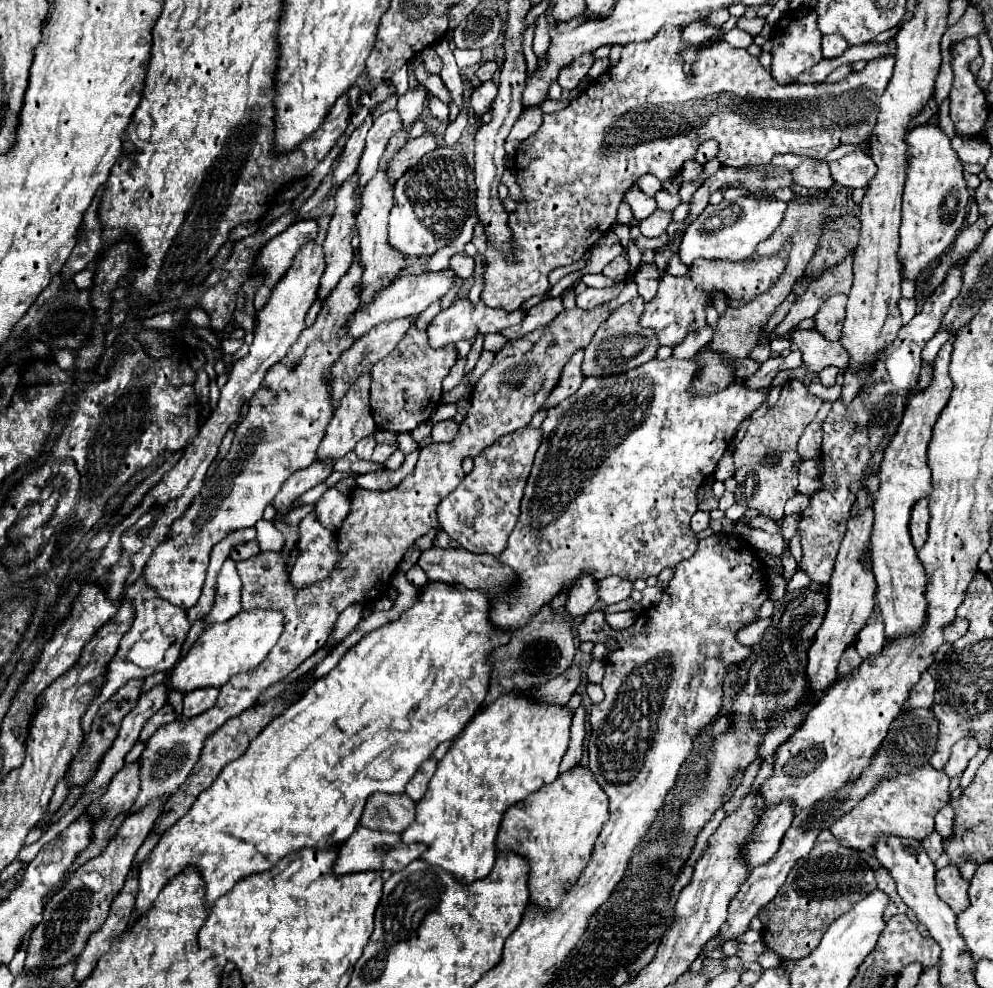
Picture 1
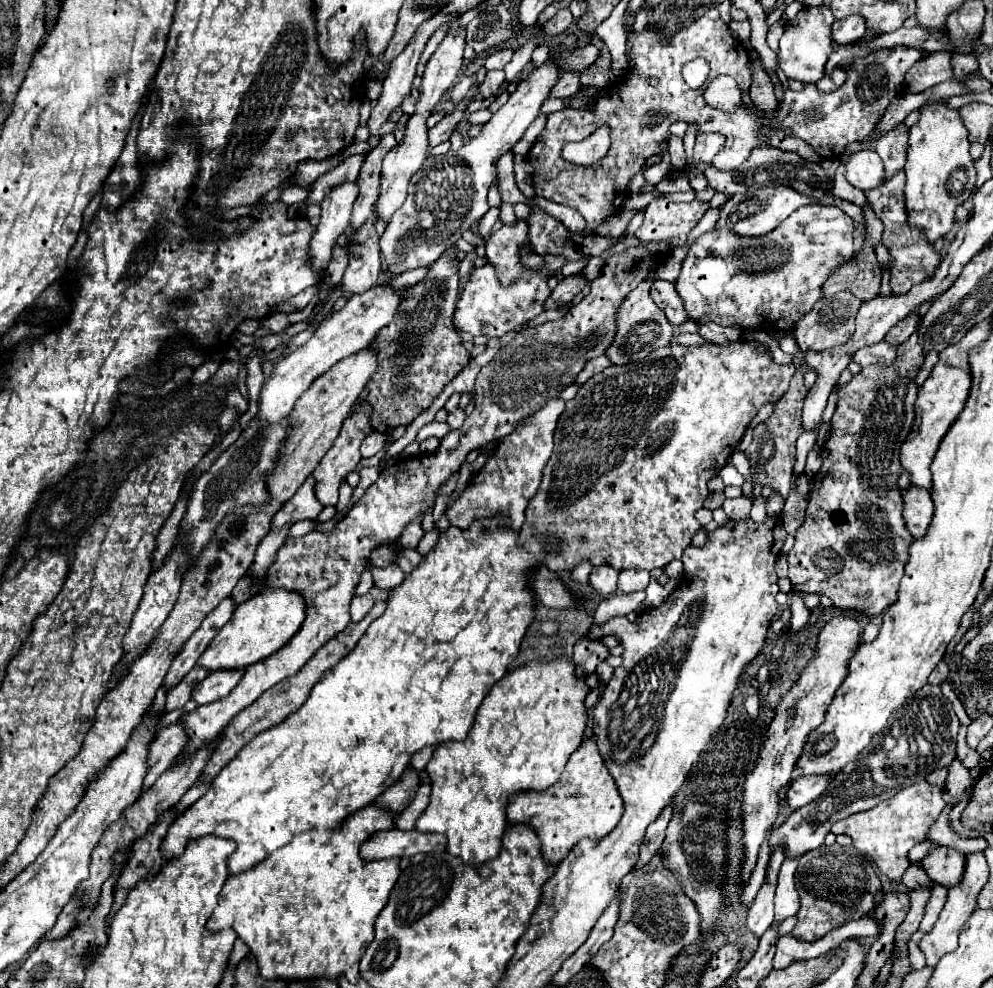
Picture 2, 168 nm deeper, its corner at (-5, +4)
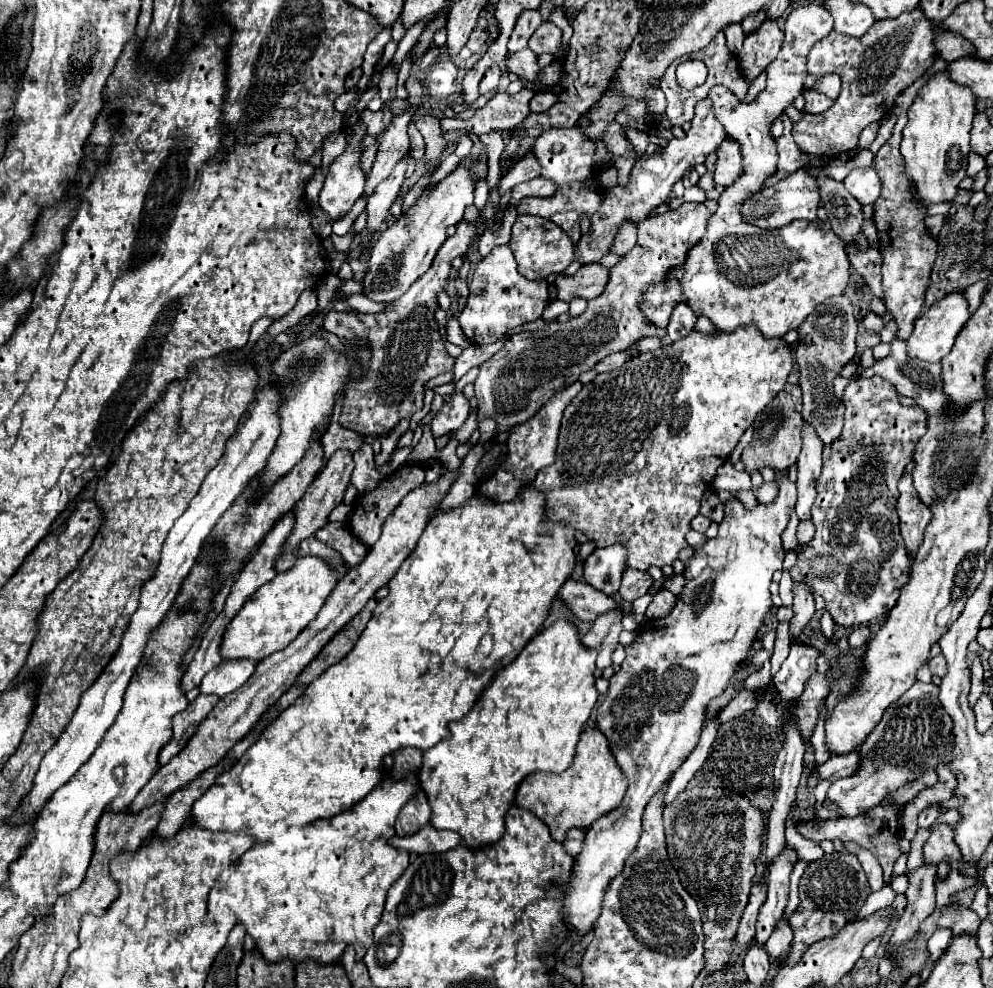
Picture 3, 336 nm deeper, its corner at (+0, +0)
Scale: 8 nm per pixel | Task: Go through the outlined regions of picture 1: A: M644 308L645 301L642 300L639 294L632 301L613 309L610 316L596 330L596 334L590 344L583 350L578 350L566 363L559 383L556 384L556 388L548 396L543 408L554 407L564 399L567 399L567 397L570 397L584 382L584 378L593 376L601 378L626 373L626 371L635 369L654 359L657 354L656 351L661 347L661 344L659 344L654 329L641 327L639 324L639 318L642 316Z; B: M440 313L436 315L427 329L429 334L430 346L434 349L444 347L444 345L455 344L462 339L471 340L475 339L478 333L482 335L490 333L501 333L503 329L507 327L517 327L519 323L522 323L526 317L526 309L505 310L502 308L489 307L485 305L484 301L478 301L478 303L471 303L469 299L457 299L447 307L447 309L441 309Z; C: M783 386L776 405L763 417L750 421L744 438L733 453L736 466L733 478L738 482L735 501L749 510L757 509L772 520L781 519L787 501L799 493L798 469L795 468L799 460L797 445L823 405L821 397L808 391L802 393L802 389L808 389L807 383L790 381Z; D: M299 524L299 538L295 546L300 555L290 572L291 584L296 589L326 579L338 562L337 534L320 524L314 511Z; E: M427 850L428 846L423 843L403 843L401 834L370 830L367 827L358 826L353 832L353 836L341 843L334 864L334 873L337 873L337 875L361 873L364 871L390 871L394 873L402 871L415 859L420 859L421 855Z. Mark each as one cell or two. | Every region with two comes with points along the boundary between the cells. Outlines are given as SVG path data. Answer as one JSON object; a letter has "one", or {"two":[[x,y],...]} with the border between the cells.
{"A":{"two":[[583,349],[584,355],[582,357],[581,371],[585,377]]},"B":"one","C":"one","D":"one","E":"one"}

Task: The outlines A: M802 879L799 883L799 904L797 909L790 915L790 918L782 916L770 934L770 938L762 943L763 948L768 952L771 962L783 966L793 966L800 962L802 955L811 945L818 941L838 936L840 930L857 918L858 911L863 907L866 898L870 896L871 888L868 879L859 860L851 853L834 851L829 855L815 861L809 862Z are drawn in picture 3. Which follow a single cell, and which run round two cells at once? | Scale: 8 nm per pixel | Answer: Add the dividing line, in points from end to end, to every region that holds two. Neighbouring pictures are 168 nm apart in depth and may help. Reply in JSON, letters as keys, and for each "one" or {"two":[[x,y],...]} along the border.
{"A":{"two":[[788,918],[792,937],[782,964]]}}

